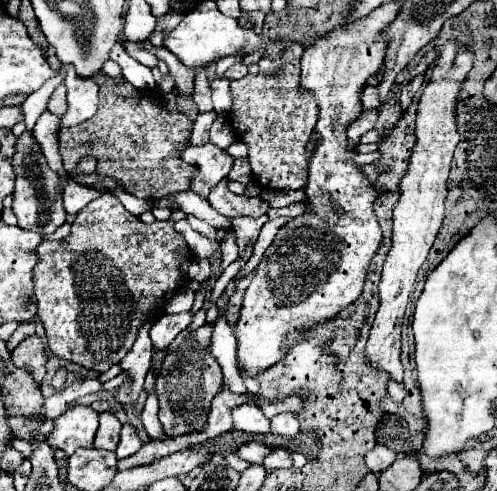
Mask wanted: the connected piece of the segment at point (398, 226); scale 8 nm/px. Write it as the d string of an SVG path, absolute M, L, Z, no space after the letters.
M448 42L442 46L440 56L432 68L432 78L426 84L420 102L418 102L418 114L416 114L416 142L412 146L412 154L408 160L408 168L398 184L398 202L394 206L394 230L392 230L392 248L386 256L384 268L382 268L382 278L378 284L378 292L380 292L380 308L376 312L374 324L370 328L370 336L366 342L366 364L370 364L370 368L378 370L378 372L386 372L388 378L402 382L402 364L400 364L400 326L402 326L402 318L410 300L410 292L414 290L414 282L418 276L420 266L426 262L428 252L436 240L436 234L440 230L440 224L444 220L444 198L446 198L446 182L448 182L448 172L450 172L450 162L452 162L452 154L456 150L456 144L460 142L460 136L456 132L456 118L454 118L454 108L458 102L458 88L462 84L462 80L468 76L472 68L472 54L454 44Z

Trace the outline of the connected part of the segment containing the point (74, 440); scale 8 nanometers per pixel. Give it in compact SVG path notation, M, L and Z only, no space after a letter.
M74 406L66 414L54 418L54 432L48 436L48 444L71 456L78 446L92 446L96 430L98 412L94 412L90 406Z

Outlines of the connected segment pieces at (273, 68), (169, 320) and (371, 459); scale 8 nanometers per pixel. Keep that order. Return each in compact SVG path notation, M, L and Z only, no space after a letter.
M262 58L262 60L258 62L260 72L262 72L262 74L268 74L268 76L272 76L274 72L278 72L284 64L286 64L284 60L268 60L268 58Z
M192 312L186 314L162 314L152 330L150 330L150 338L154 342L154 348L158 350L166 350L168 344L174 340L174 336L184 330L188 324L192 322Z
M376 446L374 450L370 450L370 452L366 454L366 466L368 466L374 474L386 470L394 460L396 460L396 454L394 454L392 450L388 450L386 446Z

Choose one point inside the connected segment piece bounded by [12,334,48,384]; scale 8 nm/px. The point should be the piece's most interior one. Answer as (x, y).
(29, 354)

